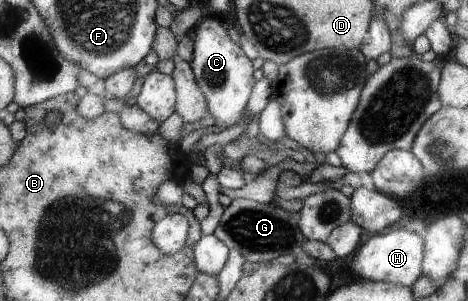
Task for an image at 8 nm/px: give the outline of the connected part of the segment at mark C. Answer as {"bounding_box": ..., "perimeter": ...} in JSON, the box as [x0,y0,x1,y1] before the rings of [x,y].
{"bounding_box":[191,17,257,131],"perimeter":[[[215,17],[201,20],[191,32],[194,40],[191,66],[201,90],[209,103],[208,115],[215,120],[214,130],[220,131],[243,121],[243,112],[247,108],[257,80],[253,76],[252,60],[247,56],[241,44],[229,36],[225,26]]]}

